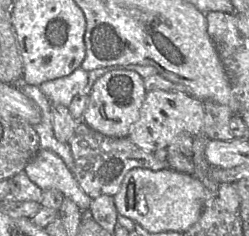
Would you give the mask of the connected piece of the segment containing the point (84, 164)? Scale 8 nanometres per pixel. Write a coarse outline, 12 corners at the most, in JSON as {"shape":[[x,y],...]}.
{"shape":[[81,119],[73,176],[92,199],[114,196],[135,168],[169,168],[126,138]]}

